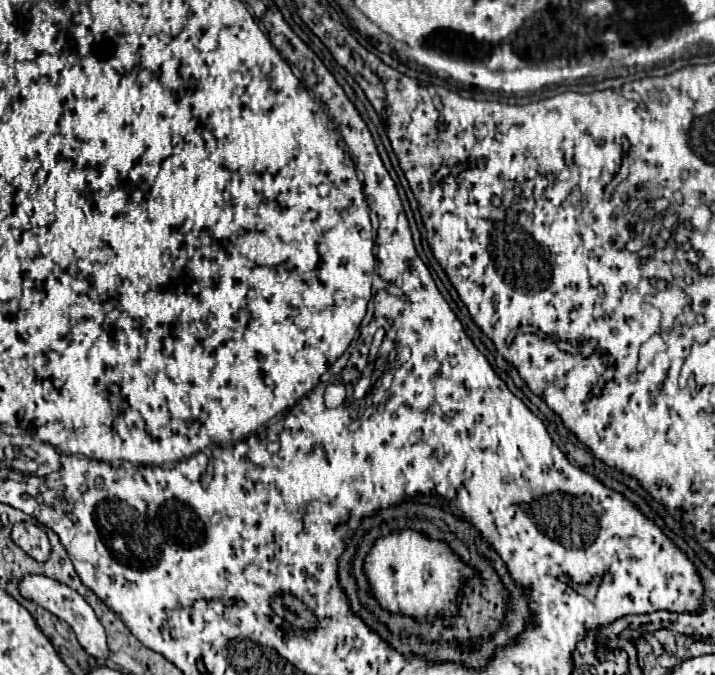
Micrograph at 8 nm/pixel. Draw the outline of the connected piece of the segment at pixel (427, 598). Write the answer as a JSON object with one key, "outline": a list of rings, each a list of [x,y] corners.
{"outline":[[[400,531],[396,535],[386,535],[376,541],[366,557],[364,571],[368,575],[374,597],[392,613],[412,615],[416,619],[446,617],[456,613],[458,589],[464,579],[470,579],[474,571],[464,565],[446,543],[428,539],[416,531]]]}

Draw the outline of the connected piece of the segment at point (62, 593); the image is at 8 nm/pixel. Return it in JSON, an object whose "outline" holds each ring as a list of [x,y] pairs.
{"outline":[[[24,575],[24,579],[20,579],[20,583],[18,583],[18,589],[24,599],[30,599],[32,603],[36,603],[36,605],[48,609],[50,613],[54,613],[56,617],[64,619],[72,627],[72,631],[76,633],[76,639],[78,639],[80,647],[86,651],[86,655],[90,655],[94,659],[108,659],[110,657],[104,627],[98,621],[94,609],[86,603],[86,599],[78,591],[74,591],[68,585],[64,585],[56,579],[50,579],[46,575]]]}

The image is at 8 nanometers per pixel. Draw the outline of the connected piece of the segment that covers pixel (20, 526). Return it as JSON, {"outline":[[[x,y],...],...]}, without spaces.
{"outline":[[[22,521],[14,525],[12,541],[40,563],[44,563],[50,555],[50,541],[48,541],[46,531],[30,521]]]}

